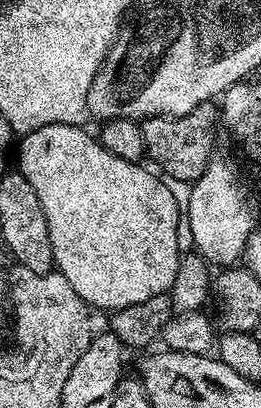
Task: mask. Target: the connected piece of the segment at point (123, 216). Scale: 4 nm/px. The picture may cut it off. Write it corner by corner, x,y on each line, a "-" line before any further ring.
48,124
44,128
36,128
32,132
21,135
16,146
16,158
17,154
17,169
26,177
28,184
32,184
36,197
40,199
40,208
44,208
44,220
48,220
48,236
52,240
52,252
57,273
63,274
68,280
68,284
72,284
72,288
76,288
76,292
85,300
87,306
95,311
113,312
128,308
132,304
140,304
144,300
152,300
152,296
169,291
172,280
176,280
176,268
180,257
180,249
178,250
180,198
178,202
177,196
165,186
167,183
157,173
149,174
144,168
145,165
120,160
120,156
112,156
112,152
105,150
91,131
89,134
82,126
69,126
68,124

